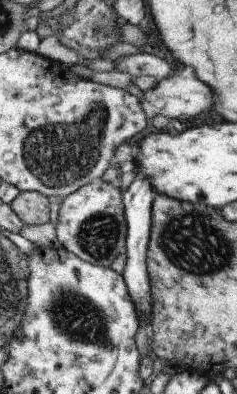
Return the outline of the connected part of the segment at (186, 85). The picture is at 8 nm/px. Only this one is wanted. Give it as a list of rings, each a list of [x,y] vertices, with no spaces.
[[[173,73],[149,90],[142,93],[140,107],[147,118],[157,114],[172,118],[195,118],[213,108],[213,94],[207,86],[203,86],[195,76],[183,78],[179,73]]]

